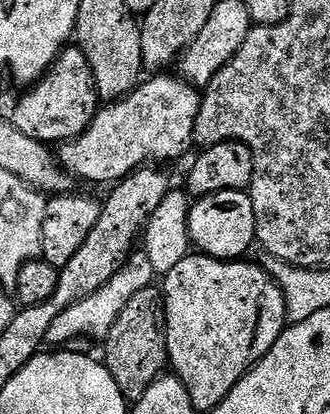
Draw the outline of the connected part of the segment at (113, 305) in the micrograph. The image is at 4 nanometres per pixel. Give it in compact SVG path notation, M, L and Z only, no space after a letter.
M142 249L135 250L124 266L111 277L108 285L104 285L99 291L92 293L92 297L84 297L84 301L76 301L76 305L64 309L64 313L60 313L60 317L56 317L56 321L52 321L46 334L46 343L66 345L69 344L66 343L69 339L78 339L81 335L87 335L88 338L98 339L98 341L105 340L116 317L120 317L124 305L128 305L128 301L132 301L132 297L140 289L151 286L155 279L156 274L145 252Z

